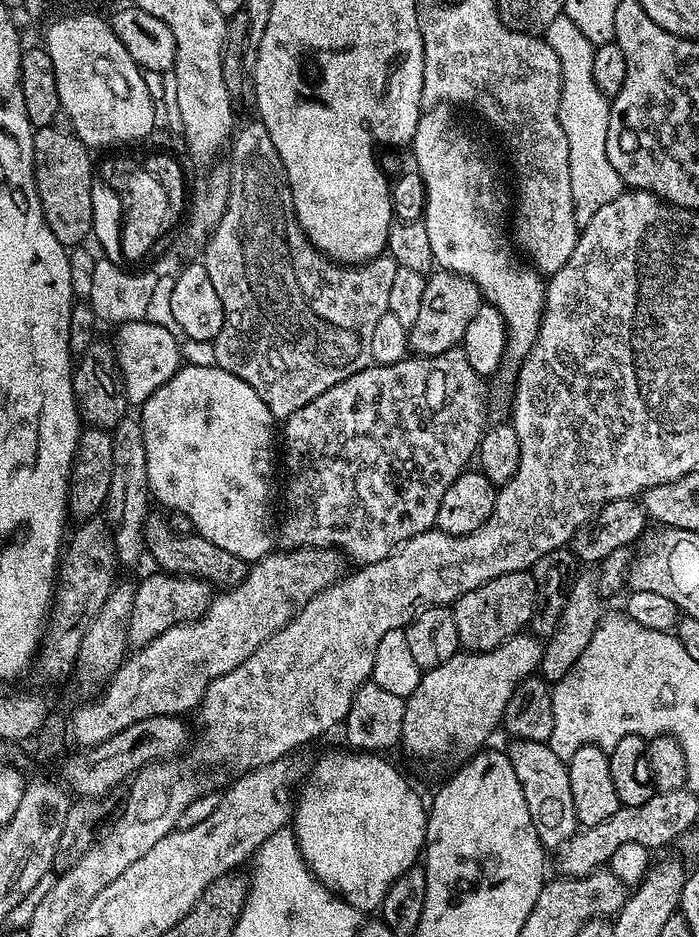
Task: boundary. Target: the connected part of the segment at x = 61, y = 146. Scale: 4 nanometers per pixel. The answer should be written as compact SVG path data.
M55 126L35 129L34 174L36 189L54 238L71 250L85 243L92 236L93 207L91 206L91 186L94 179L93 153L75 134L60 135Z

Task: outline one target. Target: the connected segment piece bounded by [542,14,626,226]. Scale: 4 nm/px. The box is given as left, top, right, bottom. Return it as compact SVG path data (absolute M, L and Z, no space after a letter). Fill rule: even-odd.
M561 14L554 18L543 29L543 39L547 40L550 50L558 54L558 62L562 66L562 90L558 102L558 122L562 122L562 130L566 134L566 146L570 146L570 194L574 198L577 225L583 226L606 206L606 202L614 202L626 185L610 166L610 158L606 158L606 130L610 126L610 100L598 90L598 82L594 82L594 54L596 45L570 22L570 18Z

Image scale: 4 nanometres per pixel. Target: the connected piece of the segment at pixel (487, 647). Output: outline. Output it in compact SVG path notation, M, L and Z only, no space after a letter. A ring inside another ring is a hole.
M531 571L502 574L480 588L462 594L451 605L454 622L458 622L461 649L489 652L511 636L523 633L531 625L536 601L536 583Z

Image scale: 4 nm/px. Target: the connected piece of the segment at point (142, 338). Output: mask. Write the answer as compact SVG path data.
M146 319L121 323L115 330L116 361L120 367L120 377L124 380L124 392L128 395L129 405L143 406L150 394L154 394L158 386L170 382L170 378L174 378L181 368L181 341L170 329L154 325Z

